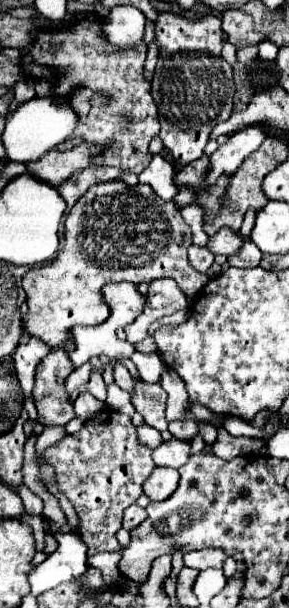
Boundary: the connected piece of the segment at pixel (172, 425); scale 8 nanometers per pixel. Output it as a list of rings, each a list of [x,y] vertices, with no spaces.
[[[191,410],[183,414],[183,420],[173,420],[169,422],[169,432],[179,438],[179,440],[193,440],[193,436],[199,432],[197,430],[197,418]]]

